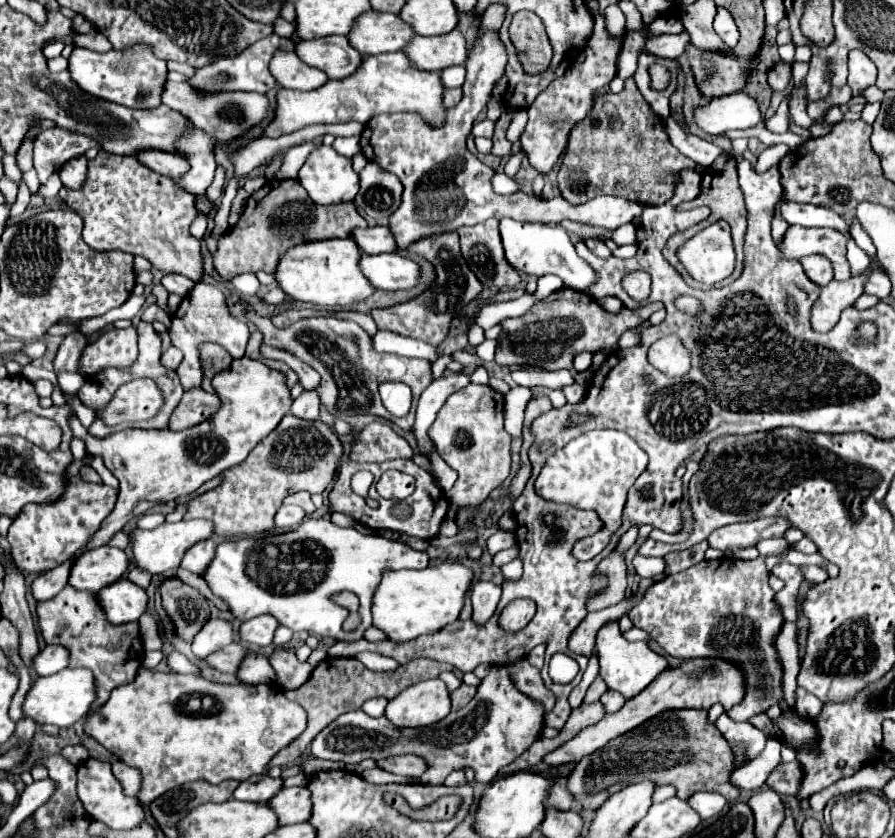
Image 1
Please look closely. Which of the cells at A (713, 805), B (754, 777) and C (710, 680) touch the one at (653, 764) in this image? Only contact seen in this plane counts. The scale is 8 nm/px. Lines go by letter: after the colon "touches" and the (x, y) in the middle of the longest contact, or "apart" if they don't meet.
A: touches (710, 790)
B: touches (731, 778)
C: touches (683, 708)

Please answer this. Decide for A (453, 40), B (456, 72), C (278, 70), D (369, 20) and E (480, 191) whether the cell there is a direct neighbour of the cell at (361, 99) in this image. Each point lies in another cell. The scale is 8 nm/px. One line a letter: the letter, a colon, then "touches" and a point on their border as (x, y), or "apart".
A: touches (417, 67)
B: touches (441, 80)
C: touches (304, 90)
D: touches (384, 52)
E: touches (413, 113)

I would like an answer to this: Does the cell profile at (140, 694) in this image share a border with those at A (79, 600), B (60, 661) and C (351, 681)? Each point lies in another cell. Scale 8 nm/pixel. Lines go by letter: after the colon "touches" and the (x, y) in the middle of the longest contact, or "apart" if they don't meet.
A: touches (116, 687)
B: apart
C: touches (299, 734)

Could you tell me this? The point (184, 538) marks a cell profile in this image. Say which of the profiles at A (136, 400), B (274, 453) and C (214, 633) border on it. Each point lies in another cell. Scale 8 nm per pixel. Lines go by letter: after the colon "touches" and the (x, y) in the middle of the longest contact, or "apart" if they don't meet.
A: apart
B: touches (205, 519)
C: apart

